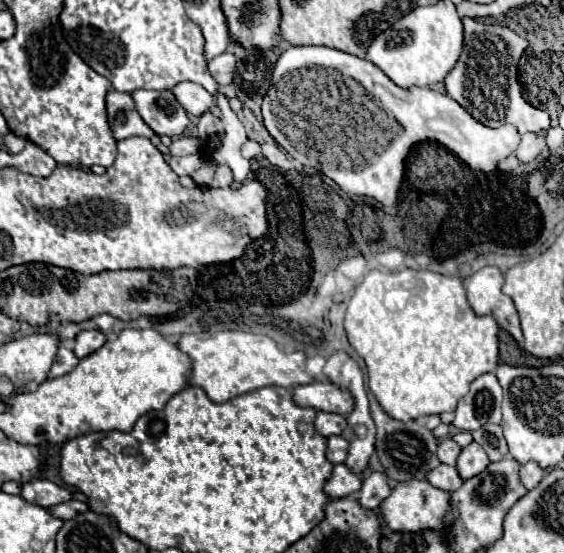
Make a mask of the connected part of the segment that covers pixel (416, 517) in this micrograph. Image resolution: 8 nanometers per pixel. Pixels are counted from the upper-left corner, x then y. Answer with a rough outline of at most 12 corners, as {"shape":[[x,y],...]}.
{"shape":[[426,481],[392,487],[380,503],[392,531],[444,529],[450,495]]}

